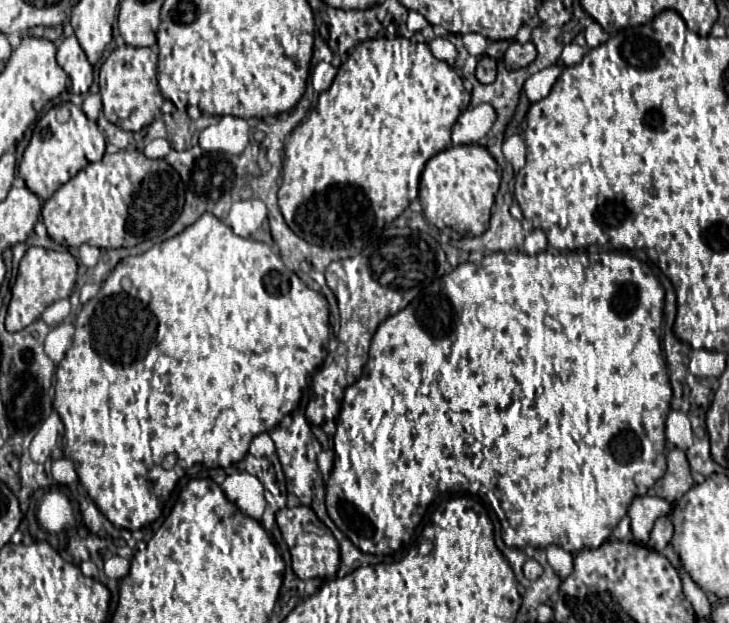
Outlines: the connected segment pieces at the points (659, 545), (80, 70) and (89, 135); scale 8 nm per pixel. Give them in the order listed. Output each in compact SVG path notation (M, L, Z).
M665 515L665 517L657 519L657 523L655 523L653 531L651 531L651 541L649 541L649 545L651 545L655 551L663 551L665 545L671 541L671 537L673 537L673 521L671 521L669 515Z
M75 35L67 37L57 51L57 63L65 69L71 79L73 93L87 93L93 83L93 67L87 61L85 51L81 49Z
M71 105L71 117L65 123L59 123L55 119L55 111L49 111L33 127L31 141L19 163L19 177L23 177L27 187L37 197L49 199L61 185L65 185L71 177L75 177L83 167L87 167L93 161L99 161L103 153L105 153L105 137L99 131L97 123L87 119L81 107Z

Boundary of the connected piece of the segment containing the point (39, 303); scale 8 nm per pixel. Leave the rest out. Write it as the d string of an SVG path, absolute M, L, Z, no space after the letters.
M29 247L25 257L21 259L19 275L11 289L13 297L11 297L11 303L7 309L7 319L5 319L7 331L11 331L11 333L21 331L23 327L37 321L51 303L69 297L75 287L75 279L77 279L77 261L71 253L51 251L51 249L43 249L43 247Z

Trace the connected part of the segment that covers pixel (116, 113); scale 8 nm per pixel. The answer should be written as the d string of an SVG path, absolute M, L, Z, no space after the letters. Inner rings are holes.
M117 47L101 65L99 87L105 119L125 131L141 131L161 117L165 99L157 85L157 53L151 47Z

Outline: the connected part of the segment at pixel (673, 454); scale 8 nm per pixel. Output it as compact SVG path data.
M673 449L667 455L667 471L655 483L655 493L665 501L677 501L685 491L693 487L693 477L689 471L687 457L681 449Z

